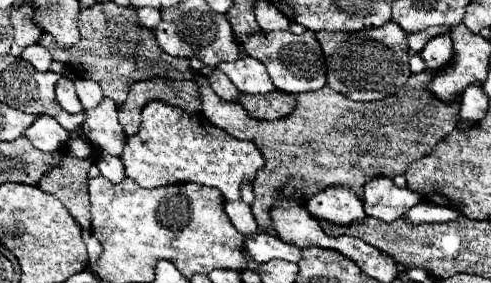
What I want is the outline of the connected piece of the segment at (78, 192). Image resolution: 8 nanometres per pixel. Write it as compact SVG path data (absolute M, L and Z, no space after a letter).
M69 149L61 151L61 161L57 167L49 169L39 181L39 189L45 193L55 193L59 201L65 203L73 219L81 229L91 227L89 213L89 189L87 189L87 171L95 159L79 159Z

